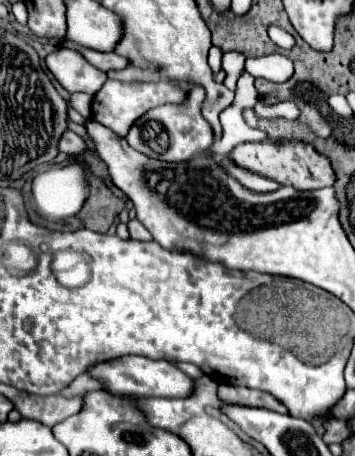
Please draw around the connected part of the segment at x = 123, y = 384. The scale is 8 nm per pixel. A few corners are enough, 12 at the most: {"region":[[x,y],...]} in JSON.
{"region":[[122,357],[88,371],[106,391],[186,399],[196,381],[168,361]]}

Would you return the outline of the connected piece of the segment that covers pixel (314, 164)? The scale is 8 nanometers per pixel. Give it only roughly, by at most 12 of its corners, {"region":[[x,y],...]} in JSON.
{"region":[[240,143],[240,167],[310,191],[334,185],[330,161],[308,143]]}

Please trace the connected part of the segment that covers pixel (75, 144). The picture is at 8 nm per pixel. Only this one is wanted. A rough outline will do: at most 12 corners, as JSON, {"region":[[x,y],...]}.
{"region":[[74,131],[60,139],[60,151],[66,155],[82,155],[86,143]]}

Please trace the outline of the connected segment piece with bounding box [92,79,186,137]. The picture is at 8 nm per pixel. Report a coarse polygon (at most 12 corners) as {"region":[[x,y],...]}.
{"region":[[108,79],[92,119],[124,137],[146,111],[184,103],[172,81]]}

